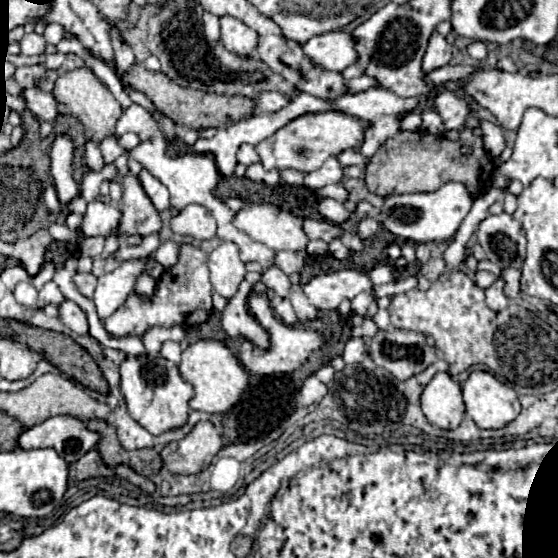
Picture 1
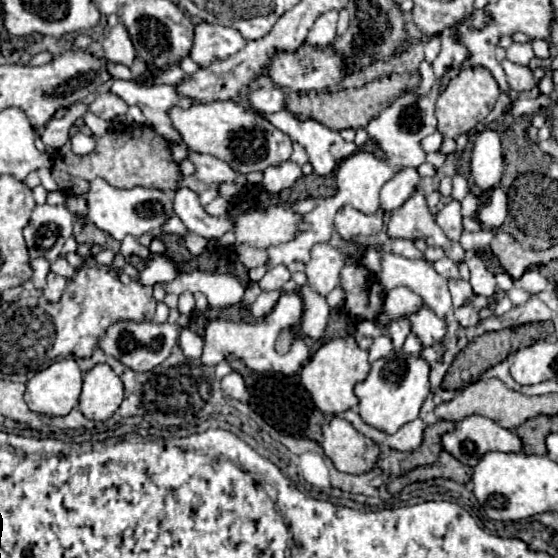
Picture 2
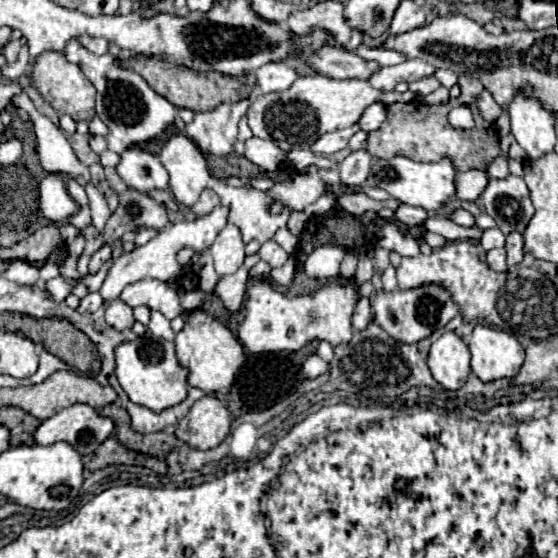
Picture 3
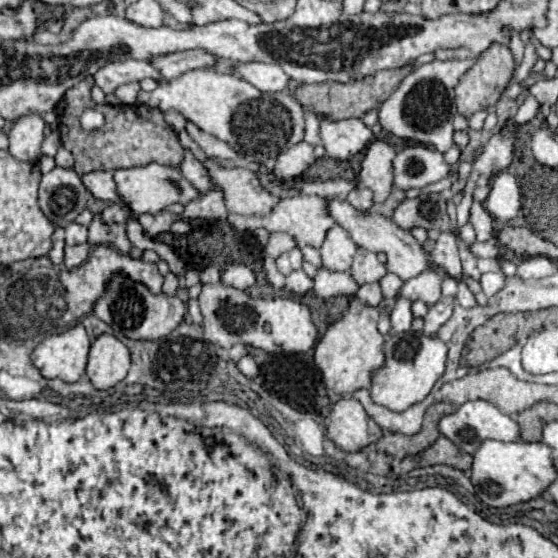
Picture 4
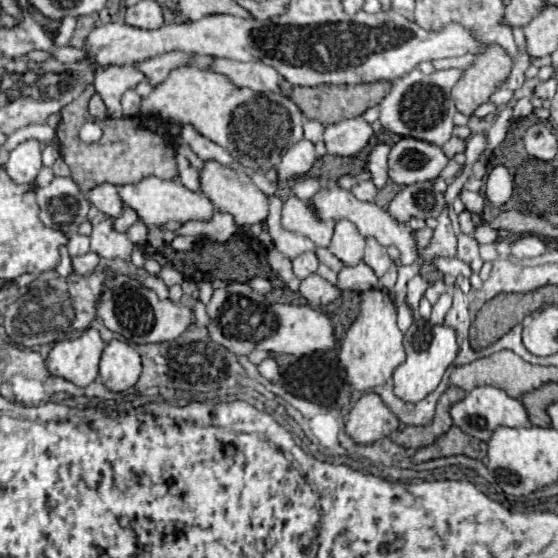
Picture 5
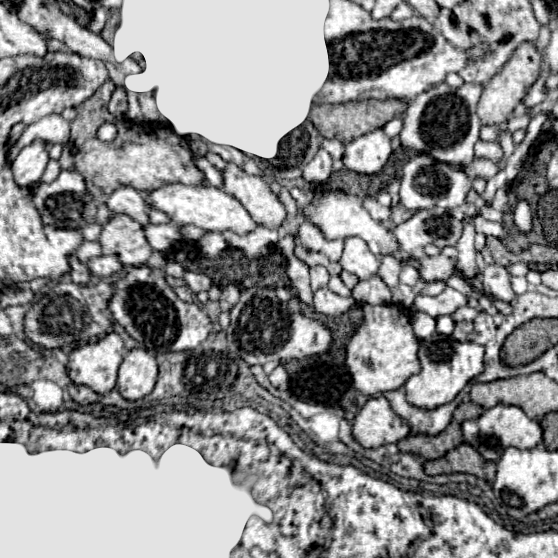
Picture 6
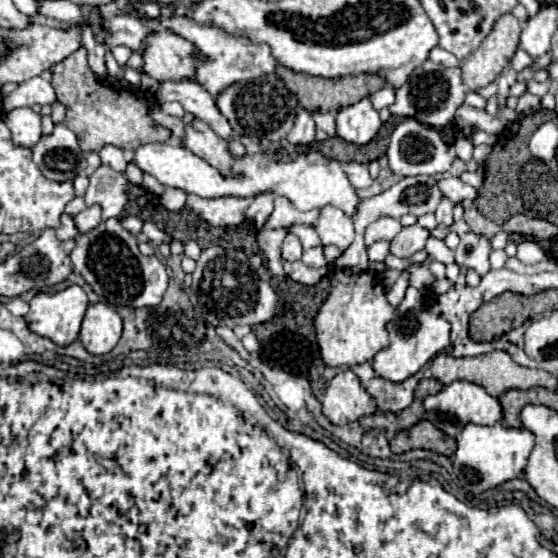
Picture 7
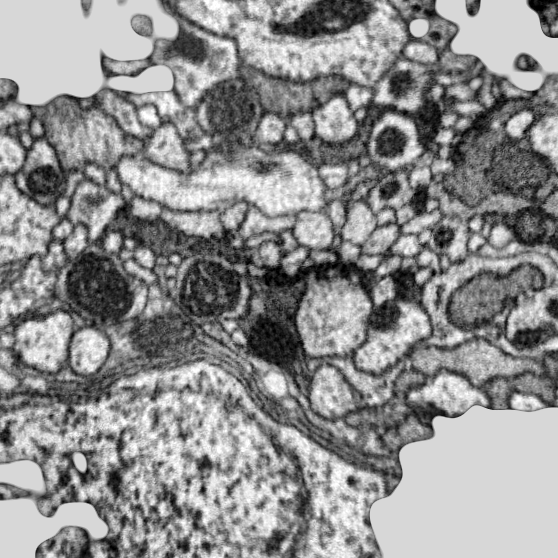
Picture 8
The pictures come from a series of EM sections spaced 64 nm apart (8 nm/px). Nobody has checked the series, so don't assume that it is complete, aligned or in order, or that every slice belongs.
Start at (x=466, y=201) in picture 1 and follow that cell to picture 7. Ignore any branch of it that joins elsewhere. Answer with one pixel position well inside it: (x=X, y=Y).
(x=311, y=180)

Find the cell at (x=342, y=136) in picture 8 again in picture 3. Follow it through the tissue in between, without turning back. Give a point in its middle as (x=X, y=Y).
(x=214, y=133)

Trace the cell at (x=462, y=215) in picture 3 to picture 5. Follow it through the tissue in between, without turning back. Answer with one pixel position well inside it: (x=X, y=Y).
(x=131, y=218)

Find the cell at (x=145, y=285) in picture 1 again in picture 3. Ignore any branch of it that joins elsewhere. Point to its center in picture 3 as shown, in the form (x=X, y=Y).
(x=153, y=293)

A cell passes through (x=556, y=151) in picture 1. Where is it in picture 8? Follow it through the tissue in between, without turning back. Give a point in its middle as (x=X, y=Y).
(x=5, y=155)

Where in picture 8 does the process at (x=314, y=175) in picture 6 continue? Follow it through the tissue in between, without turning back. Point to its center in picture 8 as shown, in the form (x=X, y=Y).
(x=271, y=128)

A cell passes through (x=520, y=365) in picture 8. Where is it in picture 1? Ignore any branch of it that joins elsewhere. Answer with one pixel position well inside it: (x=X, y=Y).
(x=53, y=395)

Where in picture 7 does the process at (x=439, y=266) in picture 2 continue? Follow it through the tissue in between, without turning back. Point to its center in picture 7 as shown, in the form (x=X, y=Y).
(x=475, y=251)

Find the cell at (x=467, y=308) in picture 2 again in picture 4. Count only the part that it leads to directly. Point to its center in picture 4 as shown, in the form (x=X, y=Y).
(x=467, y=299)

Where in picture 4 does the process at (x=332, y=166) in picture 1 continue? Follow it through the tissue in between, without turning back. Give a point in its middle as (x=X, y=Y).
(x=220, y=150)

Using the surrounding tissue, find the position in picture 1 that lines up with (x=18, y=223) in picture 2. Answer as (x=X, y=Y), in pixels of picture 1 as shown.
(x=530, y=231)

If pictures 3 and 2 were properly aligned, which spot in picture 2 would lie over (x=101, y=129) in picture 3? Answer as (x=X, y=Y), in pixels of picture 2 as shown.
(x=437, y=141)

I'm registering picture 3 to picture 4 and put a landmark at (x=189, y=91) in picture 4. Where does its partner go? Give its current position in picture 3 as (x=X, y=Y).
(x=362, y=91)

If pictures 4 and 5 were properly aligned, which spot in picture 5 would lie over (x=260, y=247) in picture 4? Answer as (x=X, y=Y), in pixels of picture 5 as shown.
(x=269, y=253)

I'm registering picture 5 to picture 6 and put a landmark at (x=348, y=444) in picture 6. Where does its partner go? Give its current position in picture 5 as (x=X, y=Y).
(x=342, y=439)

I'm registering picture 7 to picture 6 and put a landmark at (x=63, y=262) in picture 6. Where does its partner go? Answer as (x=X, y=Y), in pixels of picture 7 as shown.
(x=50, y=217)

